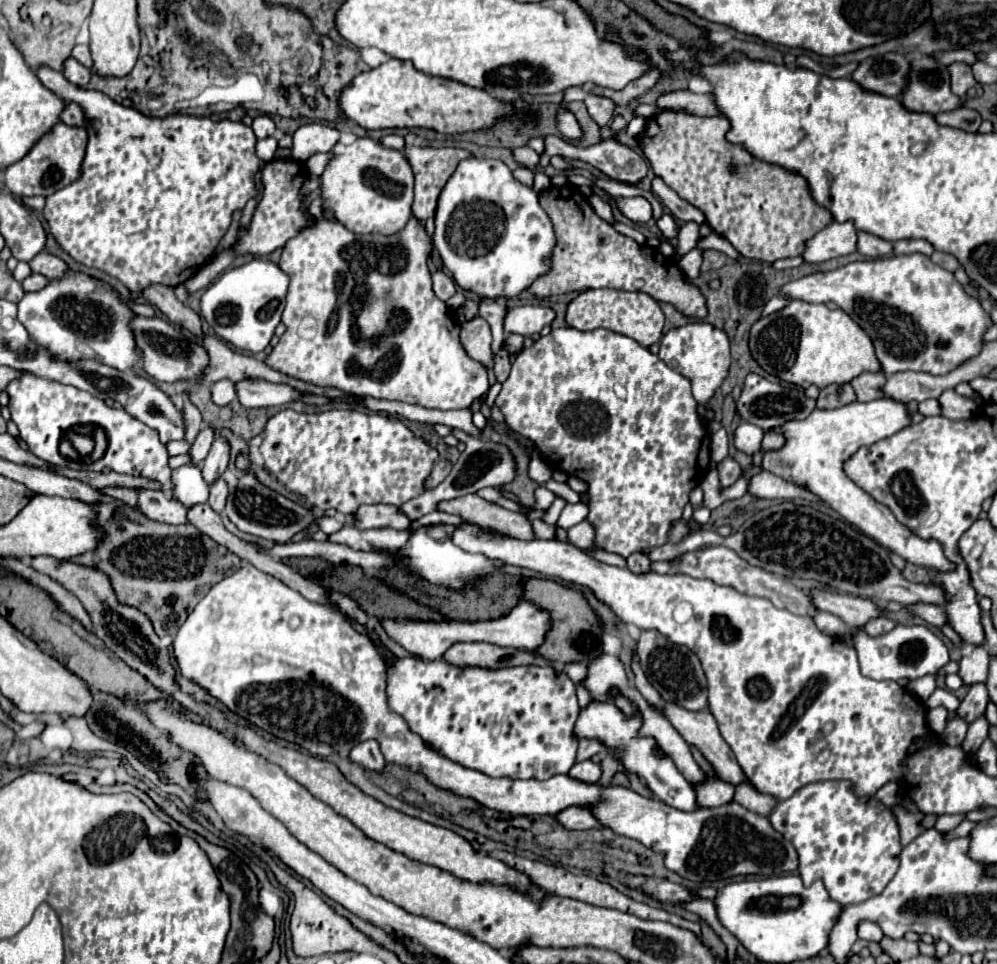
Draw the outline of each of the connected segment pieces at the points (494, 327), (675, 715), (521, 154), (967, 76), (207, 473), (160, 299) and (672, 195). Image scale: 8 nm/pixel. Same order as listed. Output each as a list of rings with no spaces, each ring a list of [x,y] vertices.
[[[482,300],[480,302],[480,312],[478,312],[484,320],[488,320],[492,332],[493,342],[492,351],[494,356],[498,354],[498,346],[502,344],[502,334],[504,334],[504,318],[508,314],[508,306],[506,304],[498,304],[496,300]]]
[[[634,656],[634,662],[632,662],[632,670],[634,670],[634,674],[636,674],[636,686],[638,686],[638,692],[640,692],[652,706],[664,710],[664,714],[666,714],[666,718],[672,722],[672,726],[682,734],[682,738],[684,738],[688,744],[694,744],[694,746],[706,756],[706,760],[712,762],[712,766],[716,768],[718,776],[720,776],[724,782],[728,782],[728,784],[732,784],[732,786],[738,786],[738,784],[748,782],[744,770],[742,770],[740,764],[736,762],[736,756],[734,756],[732,748],[730,748],[730,746],[724,742],[724,738],[720,736],[718,722],[716,722],[716,718],[710,714],[710,710],[688,712],[688,710],[684,710],[684,708],[680,708],[680,706],[676,706],[676,704],[672,704],[672,702],[664,702],[664,700],[660,698],[660,694],[656,694],[656,690],[652,688],[652,684],[646,680],[644,672],[640,670],[640,664],[638,664],[638,658],[636,658],[636,656]]]
[[[528,146],[516,148],[516,150],[514,150],[514,158],[516,158],[520,164],[524,164],[526,168],[530,168],[530,170],[538,164],[538,154],[536,154],[532,148],[528,148]]]
[[[954,62],[948,66],[950,80],[952,80],[952,92],[958,96],[966,96],[966,92],[976,84],[972,68],[964,62]]]
[[[216,436],[216,440],[212,442],[212,448],[210,448],[206,460],[202,462],[204,480],[206,480],[208,484],[212,484],[218,476],[224,474],[228,462],[230,462],[230,444],[226,442],[226,438]]]
[[[152,284],[152,286],[148,286],[148,288],[142,290],[142,296],[144,296],[152,306],[156,306],[162,314],[166,314],[170,322],[176,322],[176,324],[184,326],[186,330],[194,332],[196,336],[202,334],[202,330],[200,330],[200,316],[198,316],[194,310],[186,308],[186,306],[176,298],[174,288],[164,286],[164,284]]]
[[[654,178],[652,180],[652,192],[654,194],[658,194],[660,196],[660,200],[664,202],[664,206],[670,210],[670,214],[674,216],[674,218],[678,218],[678,220],[682,220],[682,222],[698,222],[698,224],[704,224],[706,220],[704,220],[704,214],[698,210],[698,208],[694,208],[692,204],[688,204],[686,200],[682,200],[674,190],[670,190],[666,184],[664,184],[664,180],[662,178]]]

